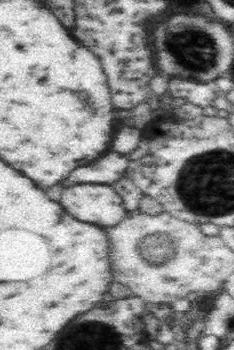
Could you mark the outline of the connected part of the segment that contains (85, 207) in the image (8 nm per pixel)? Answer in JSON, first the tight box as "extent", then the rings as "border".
{"extent":[60,185,126,227],"border":[[[74,185],[62,193],[60,203],[78,221],[100,227],[118,225],[126,217],[123,199],[111,185]]]}

